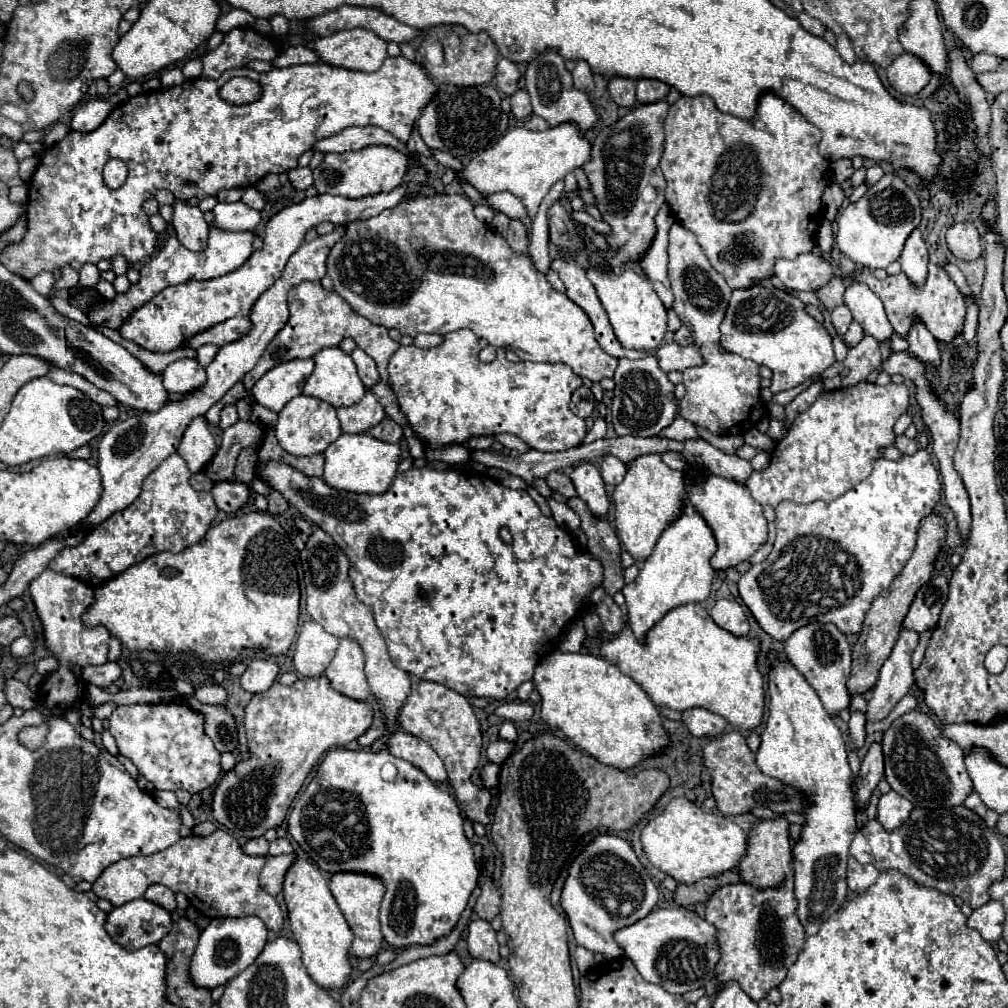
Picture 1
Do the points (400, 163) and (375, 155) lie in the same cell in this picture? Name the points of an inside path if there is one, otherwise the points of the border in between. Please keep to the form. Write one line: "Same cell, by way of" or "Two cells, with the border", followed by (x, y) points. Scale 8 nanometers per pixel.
Same cell, by way of (393, 158)

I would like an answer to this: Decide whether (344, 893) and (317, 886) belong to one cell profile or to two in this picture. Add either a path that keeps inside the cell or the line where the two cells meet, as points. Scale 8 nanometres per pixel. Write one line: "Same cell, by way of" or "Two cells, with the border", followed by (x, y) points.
Two cells, with the border (329, 878), (329, 890), (331, 890), (331, 894), (335, 897), (339, 910), (341, 910), (345, 920), (347, 920), (351, 932), (353, 932)

